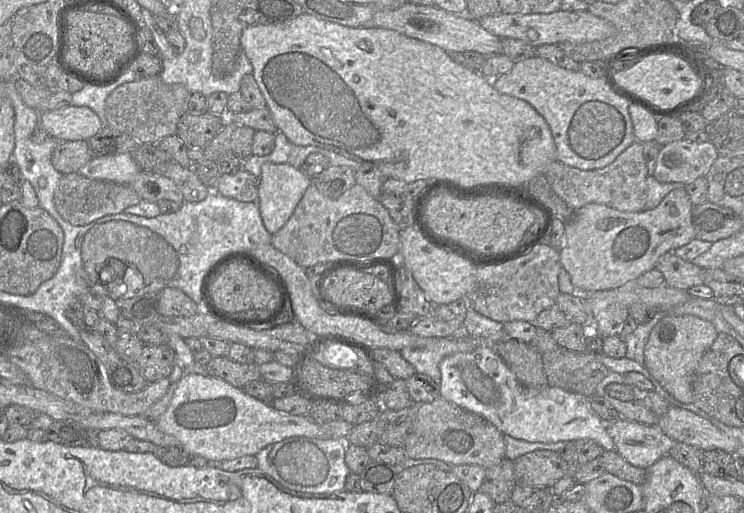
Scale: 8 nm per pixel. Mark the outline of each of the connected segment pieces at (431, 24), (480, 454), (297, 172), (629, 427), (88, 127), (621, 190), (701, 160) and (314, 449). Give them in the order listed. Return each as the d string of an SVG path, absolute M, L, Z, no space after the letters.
M407 2L394 10L377 12L369 24L362 27L391 29L408 37L437 45L446 52L474 51L485 56L502 54L501 39L484 29L478 21L466 14L453 14L435 5L417 5Z
M444 398L416 404L416 415L403 448L406 458L436 459L456 465L478 465L488 469L505 458L504 434L483 417L469 412Z
M289 164L262 165L257 204L263 225L271 235L286 224L311 183L299 168Z
M623 418L607 424L607 431L615 450L630 464L647 469L669 455L675 441L657 425L646 425Z
M72 106L39 113L42 129L58 141L87 141L104 126L90 108Z
M634 141L604 168L580 170L562 162L553 161L544 168L543 176L552 190L574 210L589 203L603 204L623 212L644 210L648 172L642 143L639 141Z
M677 140L660 147L653 176L659 182L689 184L705 177L718 152L711 141Z
M294 436L264 447L255 456L257 468L274 478L285 488L307 493L338 493L345 491L345 479L350 473L345 463L345 450L346 443L343 440Z

